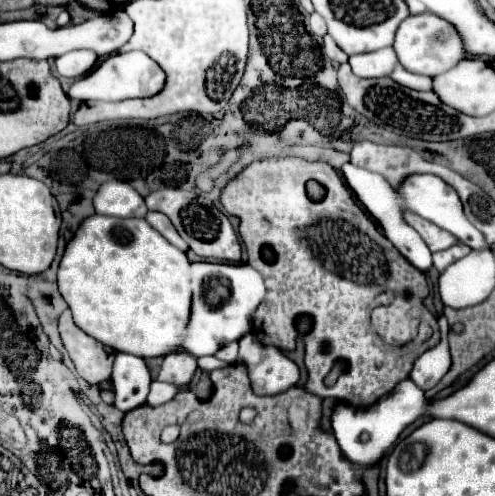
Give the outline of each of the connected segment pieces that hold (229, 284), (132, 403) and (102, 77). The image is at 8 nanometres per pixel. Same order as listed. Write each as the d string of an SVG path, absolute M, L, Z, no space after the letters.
M193 263L193 309L191 323L183 341L183 347L195 355L215 355L223 345L239 341L251 331L251 317L265 297L265 281L251 265L227 265L227 263Z
M119 353L113 365L113 391L115 391L115 407L123 413L145 405L151 375L143 359L127 353Z
M129 51L107 57L101 65L97 65L87 75L77 79L69 87L69 97L77 101L123 101L133 97L153 97L163 89L163 85L165 85L163 69L143 51Z

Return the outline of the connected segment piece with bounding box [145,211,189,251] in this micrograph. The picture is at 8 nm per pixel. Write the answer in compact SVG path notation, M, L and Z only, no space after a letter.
M149 211L145 219L147 219L147 223L149 223L153 229L157 229L171 245L175 245L175 247L181 249L181 251L187 251L187 249L189 249L189 245L179 237L177 229L171 225L171 221L169 221L163 213L153 213L153 211Z

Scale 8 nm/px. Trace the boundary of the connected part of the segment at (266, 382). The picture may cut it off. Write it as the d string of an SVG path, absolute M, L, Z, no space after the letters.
M245 335L239 341L239 361L249 369L251 387L257 395L277 395L299 381L299 367L273 345L261 345Z

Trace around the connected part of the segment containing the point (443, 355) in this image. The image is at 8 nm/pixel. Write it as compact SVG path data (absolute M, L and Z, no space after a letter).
M443 335L441 343L429 351L425 351L413 365L411 371L411 379L415 381L417 387L421 387L423 391L435 387L443 375L449 371L451 367L451 357L449 357L449 345L447 345L447 337Z

